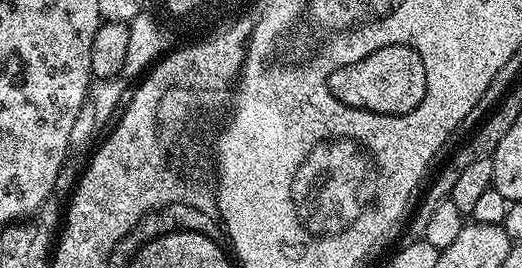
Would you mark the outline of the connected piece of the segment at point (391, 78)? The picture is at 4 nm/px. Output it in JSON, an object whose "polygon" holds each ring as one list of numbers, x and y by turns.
{"polygon":[[381,47,360,61,336,69,329,78,329,89,338,103,350,110,372,111,380,115,406,115,424,99,424,61,410,47]]}

